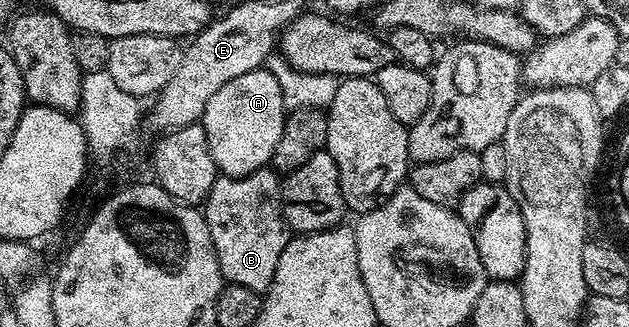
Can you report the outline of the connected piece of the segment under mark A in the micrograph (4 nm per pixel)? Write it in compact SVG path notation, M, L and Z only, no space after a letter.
M267 68L252 70L223 84L207 100L201 125L208 150L218 171L228 178L242 178L266 167L279 142L286 120L287 107L282 100L279 82Z

